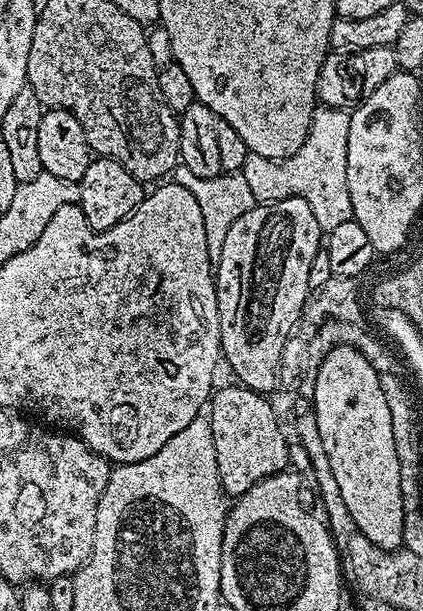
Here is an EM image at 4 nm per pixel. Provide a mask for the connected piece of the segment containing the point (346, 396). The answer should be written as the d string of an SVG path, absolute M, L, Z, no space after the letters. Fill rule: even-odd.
M337 344L336 347L330 349L329 353L322 358L321 364L316 365L315 375L312 377L312 380L313 397L311 397L311 403L313 413L317 415L319 438L323 442L323 450L331 462L331 474L335 474L337 492L341 495L343 506L347 506L352 527L356 529L358 533L369 538L375 546L386 549L400 549L405 538L405 515L403 514L403 498L401 497L401 487L399 486L399 458L395 454L395 438L393 437L393 427L391 426L391 410L387 406L387 398L381 389L380 375L372 368L371 363L369 363L359 349L352 348L348 344Z

